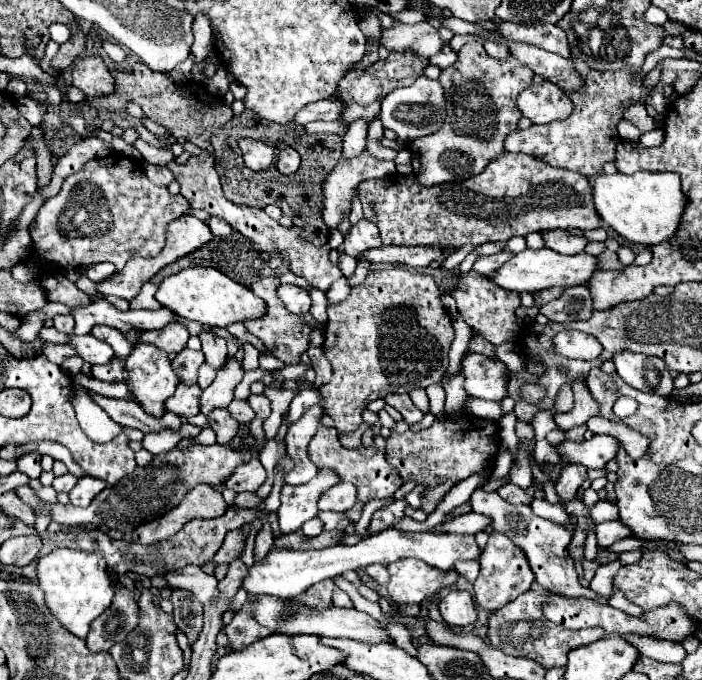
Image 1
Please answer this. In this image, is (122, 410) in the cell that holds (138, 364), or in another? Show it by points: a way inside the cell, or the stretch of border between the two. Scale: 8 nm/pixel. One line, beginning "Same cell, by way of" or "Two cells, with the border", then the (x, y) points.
Two cells, with the border (133, 400), (145, 408), (149, 414), (154, 414), (154, 417), (161, 417), (165, 412)

